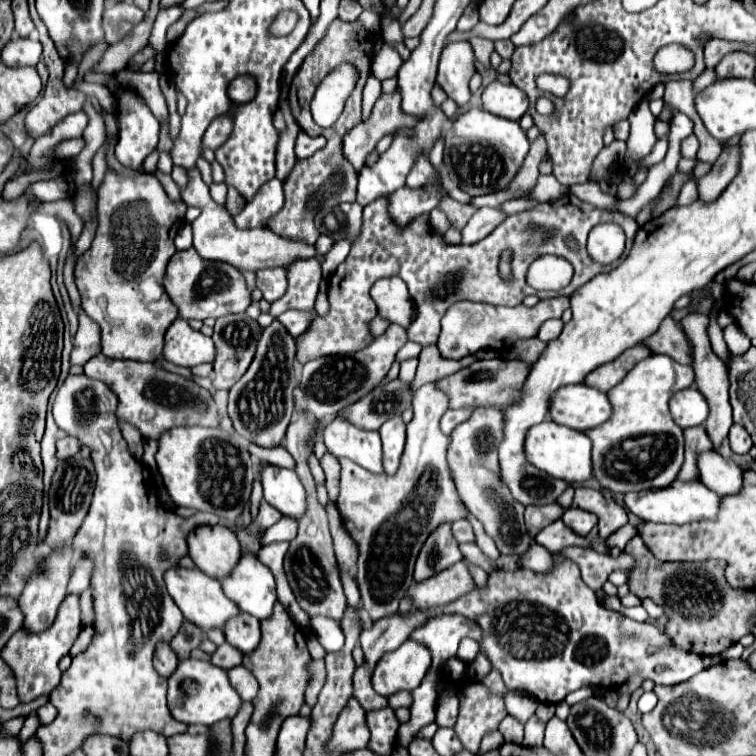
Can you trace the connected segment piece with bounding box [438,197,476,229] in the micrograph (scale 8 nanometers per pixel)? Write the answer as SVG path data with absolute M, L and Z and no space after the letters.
M444 197L438 207L444 211L450 225L456 227L456 229L462 229L466 225L468 217L472 217L472 213L476 211L472 205L462 205L462 203L458 203L458 201L450 199L450 197Z

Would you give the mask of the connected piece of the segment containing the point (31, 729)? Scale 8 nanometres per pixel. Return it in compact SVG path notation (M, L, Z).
M30 713L30 715L26 717L26 721L24 721L22 731L16 735L16 737L18 737L18 741L26 743L26 741L28 741L28 739L36 733L36 729L38 729L38 719L36 719L36 713Z

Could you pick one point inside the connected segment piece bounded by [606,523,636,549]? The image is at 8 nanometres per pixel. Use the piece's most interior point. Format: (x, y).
(624, 534)

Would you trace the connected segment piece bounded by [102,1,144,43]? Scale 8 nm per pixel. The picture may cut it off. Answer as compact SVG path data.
M128 1L110 3L104 9L104 17L102 17L104 37L108 39L108 43L116 43L116 25L124 19L138 25L142 21L142 17L144 17L144 11L140 7L136 7L134 3L128 3Z

